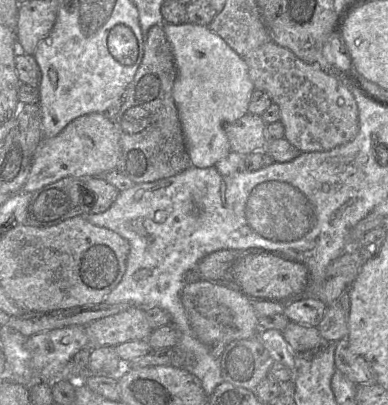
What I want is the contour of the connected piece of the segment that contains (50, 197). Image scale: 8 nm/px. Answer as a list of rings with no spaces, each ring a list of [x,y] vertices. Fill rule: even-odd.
[[[65,177],[33,192],[28,205],[28,225],[50,227],[67,219],[87,215],[92,206],[91,192],[83,190],[83,182]],[[87,192],[87,201],[83,199]]]

